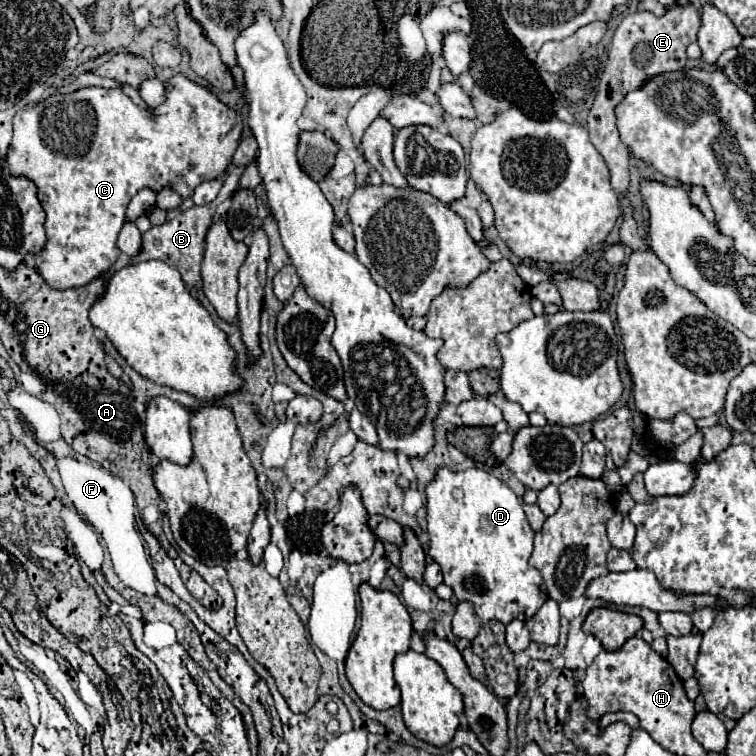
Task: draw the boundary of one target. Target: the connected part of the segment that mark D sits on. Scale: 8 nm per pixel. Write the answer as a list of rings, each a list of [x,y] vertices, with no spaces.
[[[442,467],[436,473],[436,479],[428,483],[426,497],[430,535],[428,555],[442,567],[444,583],[454,589],[454,595],[460,601],[472,601],[476,615],[482,621],[498,619],[504,625],[508,625],[512,619],[530,619],[548,599],[548,593],[538,569],[528,565],[528,559],[532,555],[534,531],[528,525],[526,515],[522,511],[522,503],[514,495],[514,491],[506,483],[482,469],[472,467],[466,471],[450,471]]]

